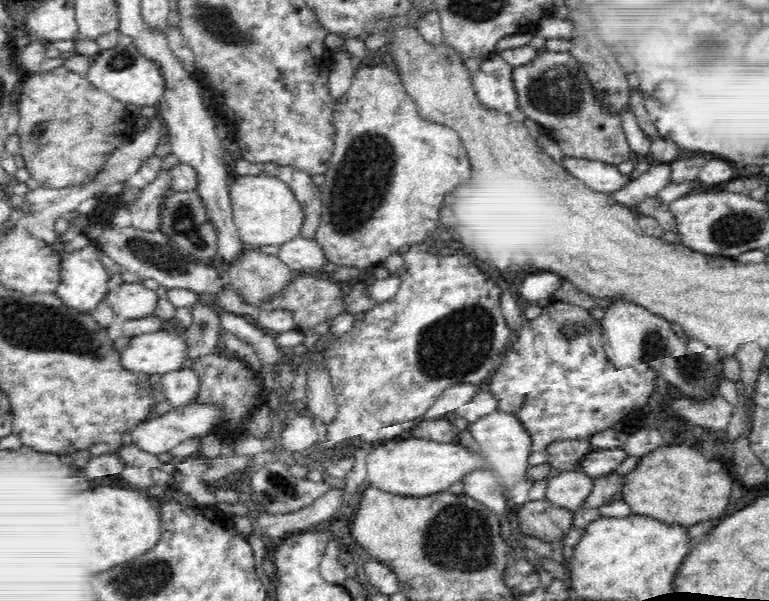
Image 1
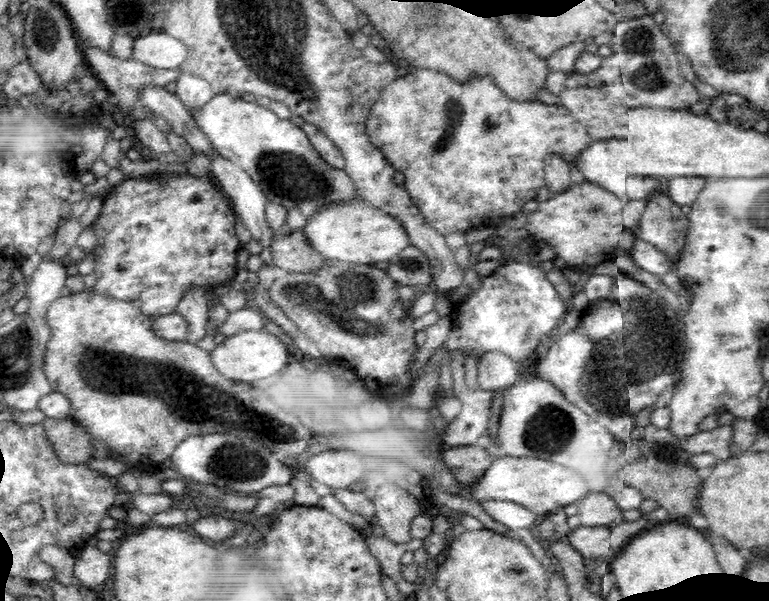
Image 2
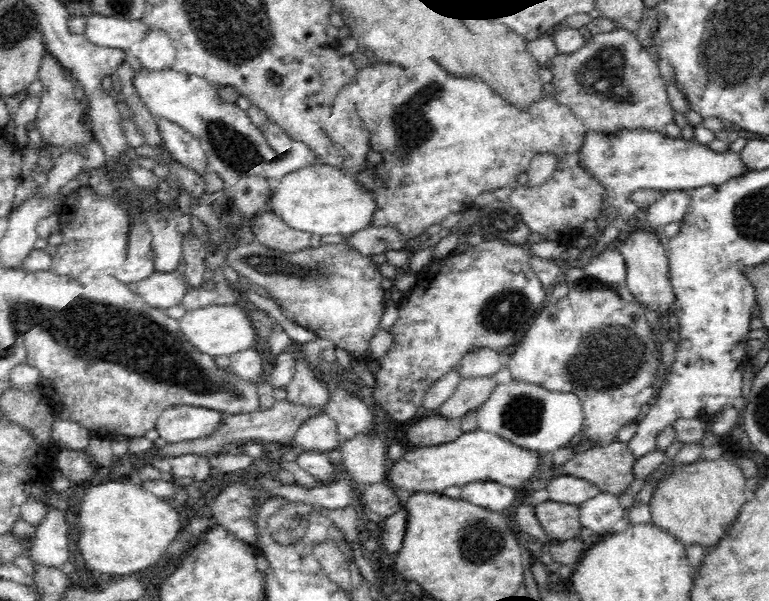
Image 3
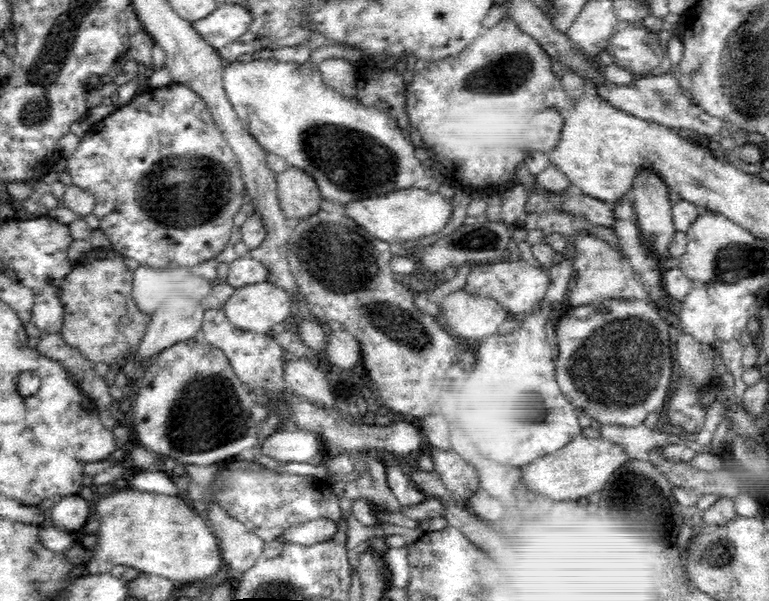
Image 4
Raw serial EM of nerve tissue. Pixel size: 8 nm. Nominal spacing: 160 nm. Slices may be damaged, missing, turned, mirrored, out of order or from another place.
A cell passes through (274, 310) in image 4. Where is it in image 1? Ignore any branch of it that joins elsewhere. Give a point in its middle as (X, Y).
(159, 353)

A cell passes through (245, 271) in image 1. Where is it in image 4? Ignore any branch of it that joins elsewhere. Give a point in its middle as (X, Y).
(300, 196)

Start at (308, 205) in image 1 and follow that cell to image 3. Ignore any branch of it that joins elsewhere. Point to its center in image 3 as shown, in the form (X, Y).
(328, 154)

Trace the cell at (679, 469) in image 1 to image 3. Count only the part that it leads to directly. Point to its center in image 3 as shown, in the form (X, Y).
(696, 503)

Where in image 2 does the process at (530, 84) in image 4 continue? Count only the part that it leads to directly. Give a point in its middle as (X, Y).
(469, 155)

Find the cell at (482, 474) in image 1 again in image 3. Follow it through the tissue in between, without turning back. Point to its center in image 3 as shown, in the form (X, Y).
(491, 495)

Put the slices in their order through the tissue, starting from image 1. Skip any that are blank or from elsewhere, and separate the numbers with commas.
1, 3, 2, 4

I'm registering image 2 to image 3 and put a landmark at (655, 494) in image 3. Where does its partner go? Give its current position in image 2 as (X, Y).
(682, 483)

